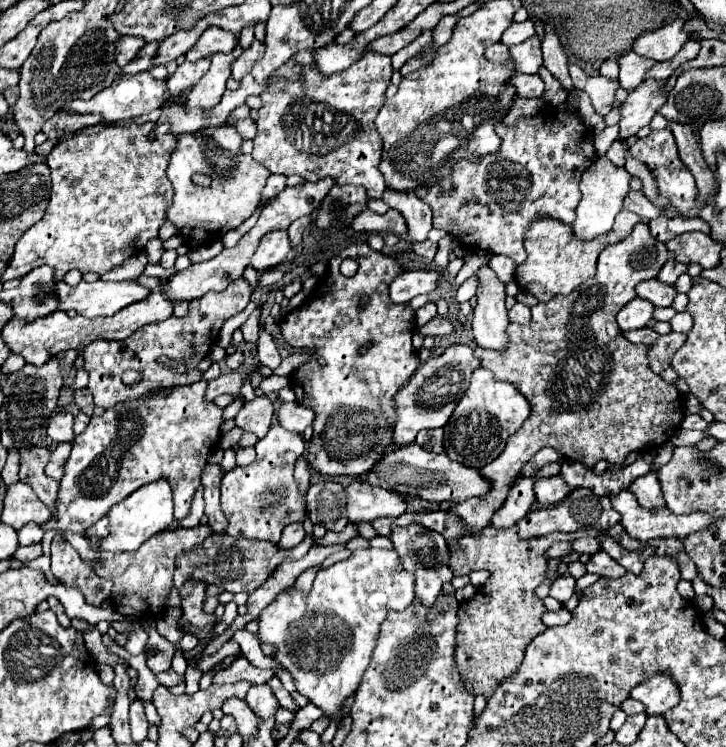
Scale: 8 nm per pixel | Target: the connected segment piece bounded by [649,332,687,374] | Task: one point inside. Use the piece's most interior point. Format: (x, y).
(661, 352)

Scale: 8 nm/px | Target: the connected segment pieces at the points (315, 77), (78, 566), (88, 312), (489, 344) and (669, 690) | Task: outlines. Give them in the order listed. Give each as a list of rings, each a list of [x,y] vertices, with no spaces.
[[[301,50],[299,54],[293,56],[293,60],[301,66],[303,72],[293,78],[275,78],[269,84],[269,88],[261,94],[263,106],[259,108],[259,118],[257,118],[253,158],[259,164],[267,166],[273,174],[283,174],[283,176],[297,174],[309,182],[317,182],[329,176],[337,184],[365,186],[369,198],[381,198],[381,194],[387,188],[381,170],[377,168],[383,146],[381,146],[381,136],[377,134],[373,122],[379,108],[385,102],[385,90],[391,82],[391,74],[393,74],[391,58],[377,52],[365,52],[347,70],[333,72],[329,76],[317,70],[313,50]]]
[[[63,532],[51,542],[51,572],[61,584],[79,588],[91,606],[101,606],[109,598],[111,582],[99,578],[93,568],[81,560],[77,550],[63,538]]]
[[[81,280],[77,286],[67,286],[65,282],[57,282],[57,296],[61,300],[61,310],[75,310],[85,318],[97,316],[113,316],[121,308],[145,300],[151,290],[141,286],[135,280],[123,282],[85,282]]]
[[[489,266],[479,268],[477,276],[477,306],[471,322],[475,342],[481,348],[503,352],[507,350],[507,326],[511,324],[505,308],[505,284],[493,274]]]
[[[657,672],[653,678],[647,678],[639,686],[635,686],[631,698],[643,702],[649,716],[665,714],[669,708],[679,704],[677,684],[673,682],[669,672]]]

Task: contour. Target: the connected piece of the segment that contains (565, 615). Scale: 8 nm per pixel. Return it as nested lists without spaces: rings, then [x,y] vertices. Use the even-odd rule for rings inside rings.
[[[561,608],[557,612],[547,612],[541,620],[545,626],[559,626],[559,624],[567,624],[571,620],[571,614],[565,608]]]

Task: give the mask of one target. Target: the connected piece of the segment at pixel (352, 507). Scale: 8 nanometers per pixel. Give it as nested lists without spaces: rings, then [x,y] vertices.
[[[353,482],[345,490],[347,490],[347,506],[345,508],[347,508],[349,522],[373,522],[375,518],[381,518],[381,516],[395,518],[395,516],[403,514],[407,508],[399,494],[379,488],[379,486],[369,486],[367,482]]]

